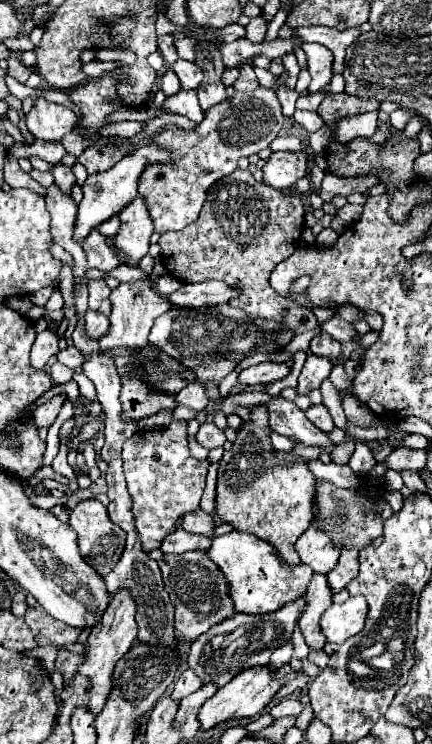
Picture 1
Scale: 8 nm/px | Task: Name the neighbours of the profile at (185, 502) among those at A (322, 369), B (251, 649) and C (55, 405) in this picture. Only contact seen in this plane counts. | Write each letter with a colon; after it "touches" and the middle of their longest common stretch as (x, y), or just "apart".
A: apart
B: apart
C: apart

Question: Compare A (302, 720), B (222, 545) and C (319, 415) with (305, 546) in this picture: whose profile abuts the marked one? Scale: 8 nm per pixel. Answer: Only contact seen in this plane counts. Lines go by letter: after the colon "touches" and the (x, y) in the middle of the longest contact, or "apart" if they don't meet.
A: apart
B: touches (307, 566)
C: apart

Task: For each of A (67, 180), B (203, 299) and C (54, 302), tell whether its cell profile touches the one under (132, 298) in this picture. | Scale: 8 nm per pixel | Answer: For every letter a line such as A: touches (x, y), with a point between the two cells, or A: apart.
A: apart
B: touches (170, 301)
C: apart

